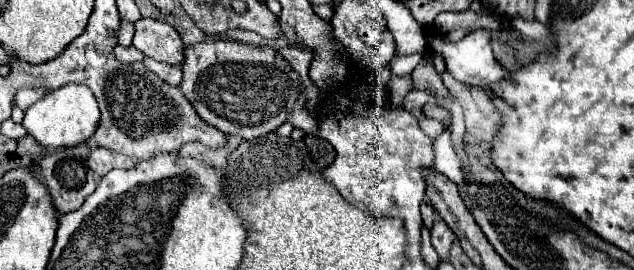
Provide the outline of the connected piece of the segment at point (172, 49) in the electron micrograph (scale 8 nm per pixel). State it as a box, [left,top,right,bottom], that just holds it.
[134,18,184,64]

